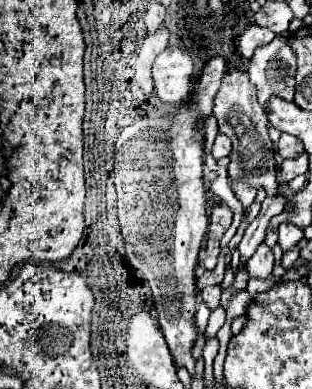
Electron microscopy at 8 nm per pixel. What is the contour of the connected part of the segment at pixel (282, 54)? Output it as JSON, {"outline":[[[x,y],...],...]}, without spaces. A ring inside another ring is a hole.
{"outline":[[[276,36],[270,44],[260,46],[248,66],[248,76],[258,88],[258,102],[262,108],[266,108],[270,96],[280,96],[284,100],[294,98],[294,74],[296,54],[286,36]]]}

